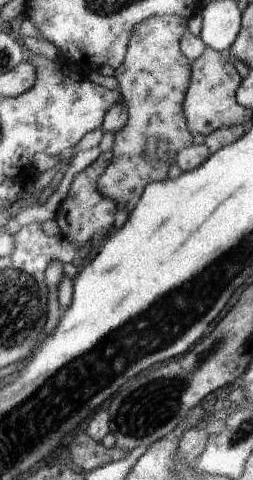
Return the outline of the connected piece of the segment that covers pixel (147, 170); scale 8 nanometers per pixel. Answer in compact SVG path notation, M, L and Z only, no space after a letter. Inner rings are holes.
M152 16L138 24L130 34L124 64L115 69L113 76L119 82L122 100L128 106L128 118L124 128L114 133L113 159L104 174L98 178L96 190L128 213L140 200L143 190L152 182L168 180L168 170L177 162L176 154L193 144L193 134L188 130L183 102L191 77L191 62L182 54L180 36L187 28L188 20L179 16Z

